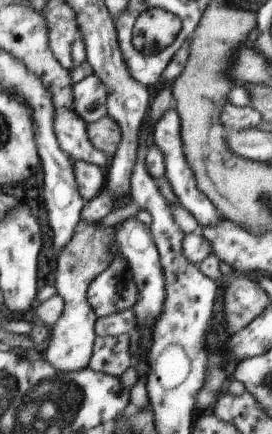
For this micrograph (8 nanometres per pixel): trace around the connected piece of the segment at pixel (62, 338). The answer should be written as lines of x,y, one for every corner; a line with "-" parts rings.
79,220
75,236
61,254
58,255
58,268
55,284
58,294
65,300
65,310
61,320
50,328
50,339
46,347
46,359
61,372
85,370
90,366
96,341
97,312
89,302
89,287
95,278
103,274
114,261
111,254
111,236
116,228
103,227
100,222
91,224

